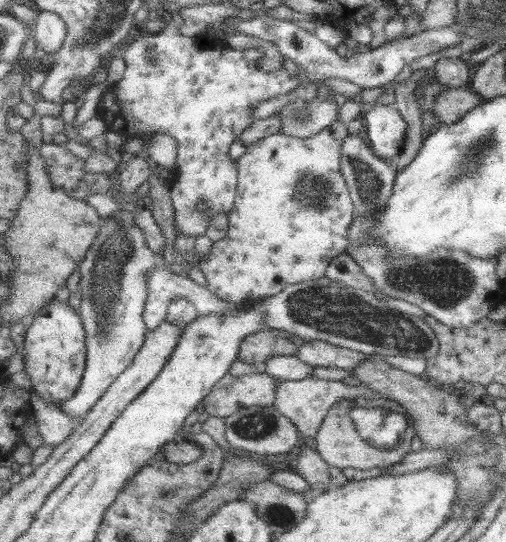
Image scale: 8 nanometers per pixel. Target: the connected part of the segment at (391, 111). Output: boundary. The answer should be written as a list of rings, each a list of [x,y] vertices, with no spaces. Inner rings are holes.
[[[375,104],[363,111],[371,148],[379,158],[386,161],[396,161],[406,143],[405,137],[409,126],[402,110],[398,104]]]

